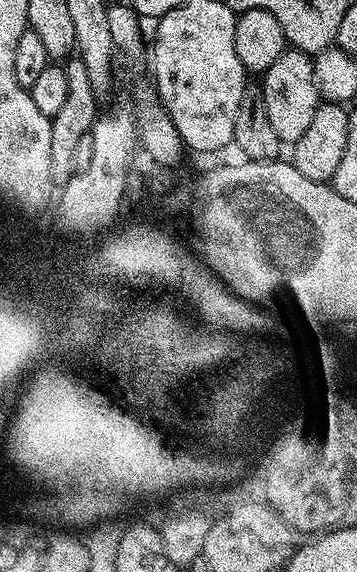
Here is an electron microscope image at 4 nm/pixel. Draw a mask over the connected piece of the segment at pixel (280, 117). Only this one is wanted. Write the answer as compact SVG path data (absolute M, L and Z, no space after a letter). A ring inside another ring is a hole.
M287 49L263 72L265 84L260 84L259 90L263 100L265 115L271 121L271 129L281 138L282 144L292 145L307 133L307 125L315 117L317 108L322 102L317 82L313 76L313 59L306 52Z

